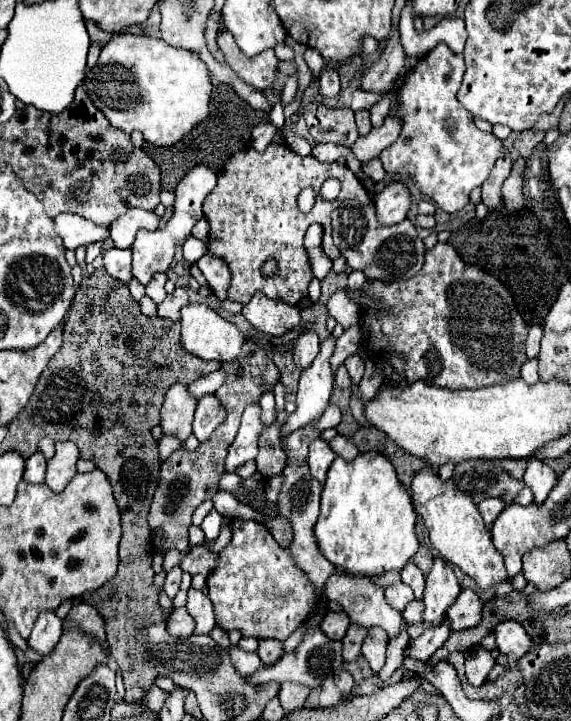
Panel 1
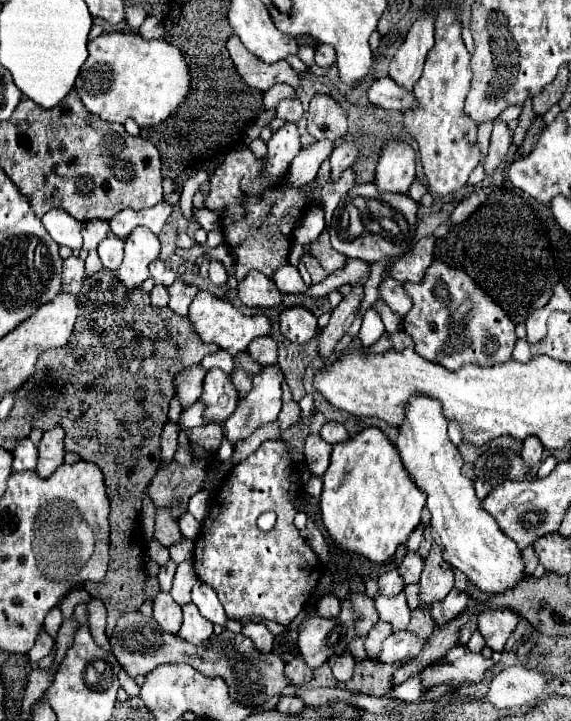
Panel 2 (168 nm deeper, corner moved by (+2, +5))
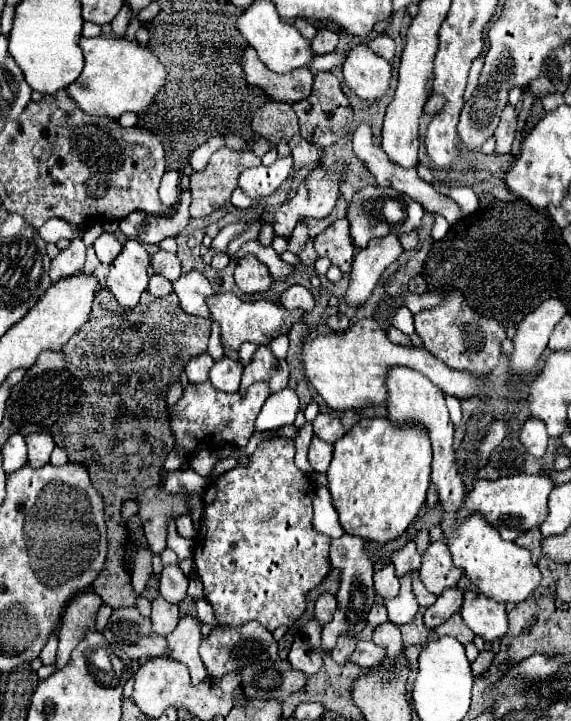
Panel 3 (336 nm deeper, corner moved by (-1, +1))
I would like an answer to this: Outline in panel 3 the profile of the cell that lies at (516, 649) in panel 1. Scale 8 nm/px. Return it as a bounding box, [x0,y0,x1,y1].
[460,590,508,644]

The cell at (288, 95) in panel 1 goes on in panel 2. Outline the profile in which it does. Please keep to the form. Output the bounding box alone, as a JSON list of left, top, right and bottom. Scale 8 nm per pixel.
[277,98,303,124]

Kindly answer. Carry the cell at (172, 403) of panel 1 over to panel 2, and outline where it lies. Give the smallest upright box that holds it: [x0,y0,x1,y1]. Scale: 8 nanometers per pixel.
[175,364,207,408]

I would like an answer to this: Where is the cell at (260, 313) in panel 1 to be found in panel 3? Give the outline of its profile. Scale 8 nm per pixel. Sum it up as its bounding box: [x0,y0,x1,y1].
[234,256,272,294]

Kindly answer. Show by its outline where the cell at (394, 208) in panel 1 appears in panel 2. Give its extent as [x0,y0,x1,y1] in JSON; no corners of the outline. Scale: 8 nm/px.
[375,140,415,194]

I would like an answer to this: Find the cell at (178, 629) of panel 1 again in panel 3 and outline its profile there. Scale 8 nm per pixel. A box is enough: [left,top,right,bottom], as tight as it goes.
[152,596,180,636]

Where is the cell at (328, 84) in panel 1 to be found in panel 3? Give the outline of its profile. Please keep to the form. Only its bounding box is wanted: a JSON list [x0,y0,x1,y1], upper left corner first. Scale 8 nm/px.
[312,30,338,56]

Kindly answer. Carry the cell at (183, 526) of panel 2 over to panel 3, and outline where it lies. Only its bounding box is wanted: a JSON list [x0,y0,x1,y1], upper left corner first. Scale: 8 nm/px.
[176,516,196,540]

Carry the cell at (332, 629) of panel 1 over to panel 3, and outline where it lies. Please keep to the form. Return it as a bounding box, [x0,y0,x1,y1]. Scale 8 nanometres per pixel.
[316,594,336,624]

